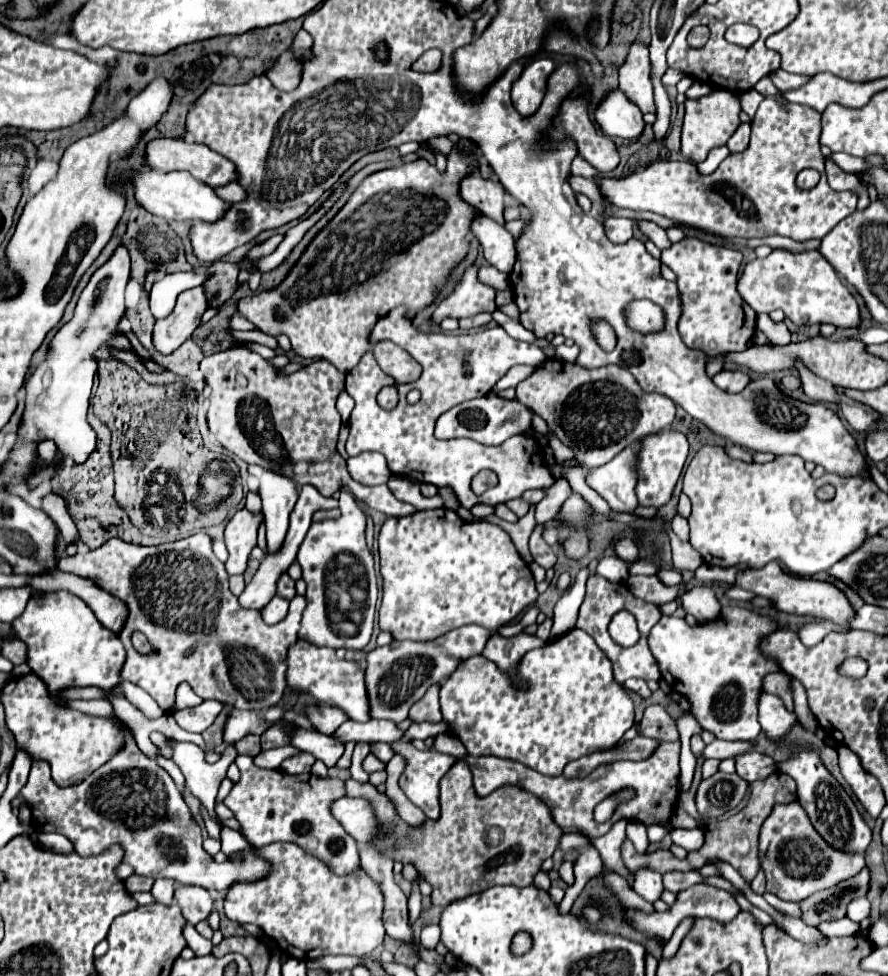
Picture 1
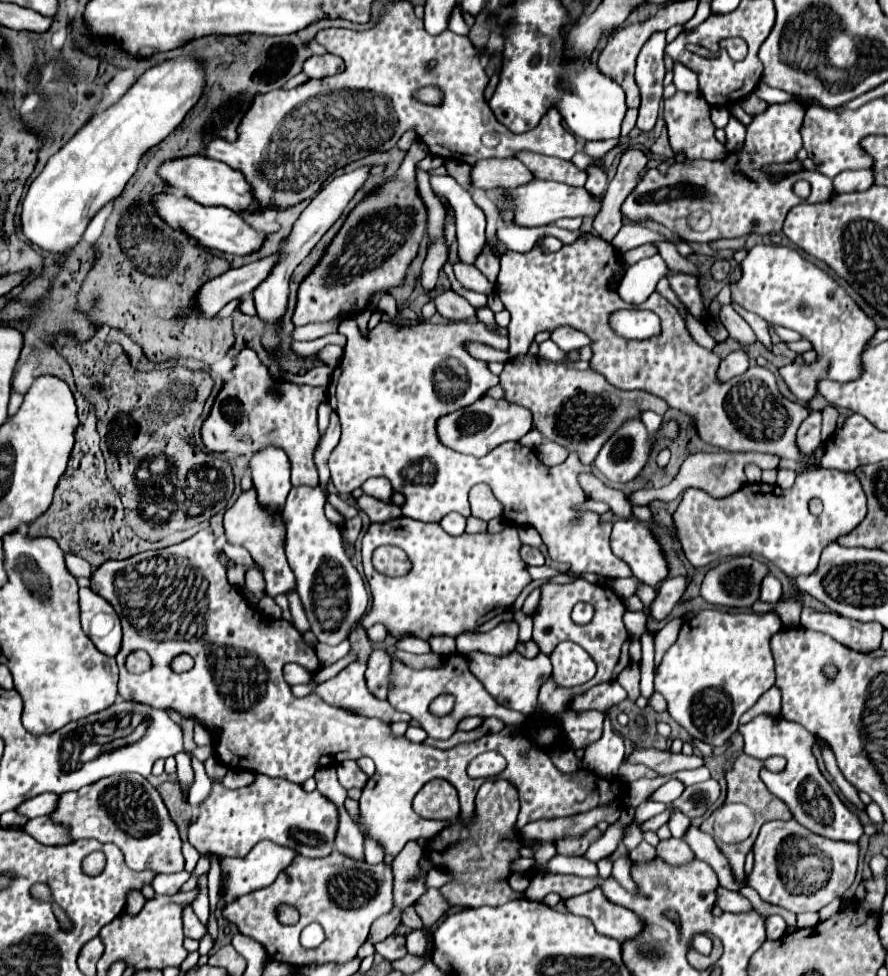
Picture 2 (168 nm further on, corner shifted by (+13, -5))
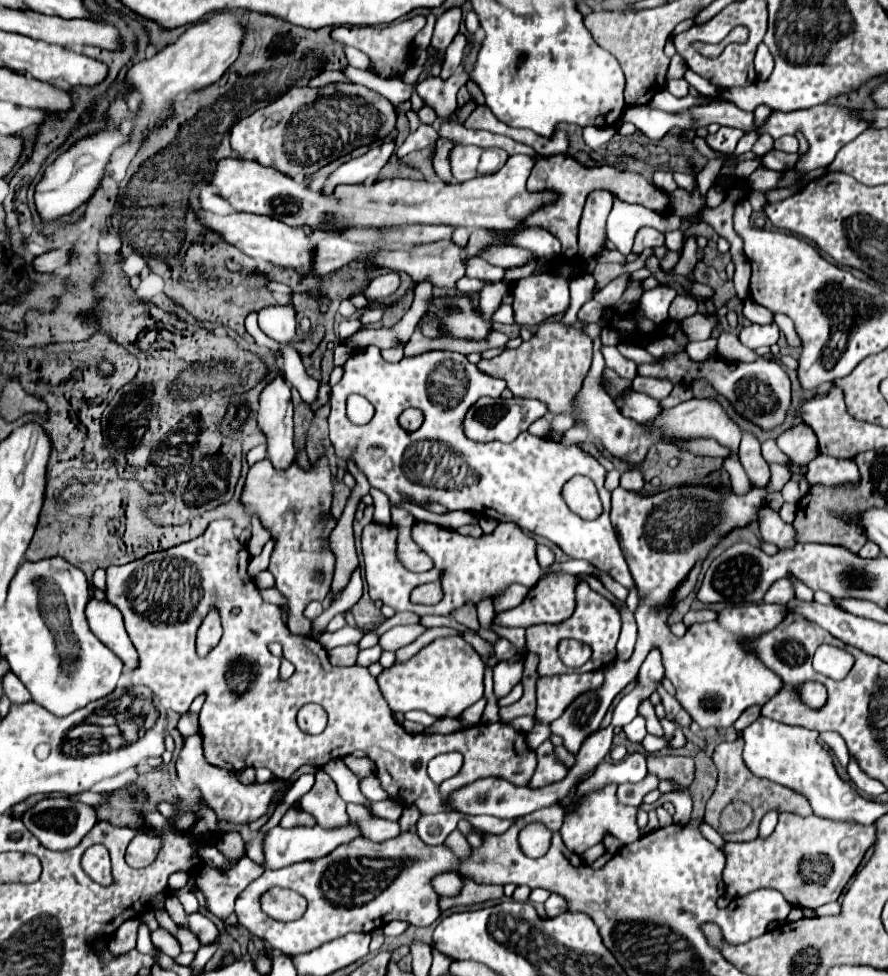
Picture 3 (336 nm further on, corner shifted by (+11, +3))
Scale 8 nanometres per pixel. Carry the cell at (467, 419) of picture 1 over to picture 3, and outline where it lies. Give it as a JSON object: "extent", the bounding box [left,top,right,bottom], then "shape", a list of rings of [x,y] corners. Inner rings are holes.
{"extent":[464,398,550,442],"shape":[[[480,398],[466,414],[464,418],[464,430],[466,436],[470,440],[476,442],[490,442],[490,440],[500,440],[500,442],[512,442],[520,432],[528,430],[528,426],[542,418],[548,416],[550,410],[544,402],[540,400],[524,400],[524,398],[510,398],[510,400],[502,400],[502,398]]]}

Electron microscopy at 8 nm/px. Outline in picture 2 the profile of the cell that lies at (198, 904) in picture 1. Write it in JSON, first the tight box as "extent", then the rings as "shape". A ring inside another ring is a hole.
{"extent":[182,906,206,940],"shape":[[[186,906],[186,908],[184,908],[182,918],[184,918],[184,936],[194,938],[194,940],[200,940],[200,938],[204,936],[206,928],[204,928],[202,922],[198,920],[198,916],[192,912],[192,906]]]}

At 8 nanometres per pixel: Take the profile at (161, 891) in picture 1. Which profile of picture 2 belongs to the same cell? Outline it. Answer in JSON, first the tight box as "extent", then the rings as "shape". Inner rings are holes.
{"extent":[152,870,191,894],"shape":[[[185,870],[178,874],[156,874],[152,880],[152,888],[156,890],[156,894],[174,894],[190,876],[191,873]]]}

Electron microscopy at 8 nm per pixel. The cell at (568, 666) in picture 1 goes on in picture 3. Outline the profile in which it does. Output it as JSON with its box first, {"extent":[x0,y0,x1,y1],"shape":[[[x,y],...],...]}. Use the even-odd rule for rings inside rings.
{"extent":[558,640,590,668],"shape":[[[566,640],[566,642],[560,642],[558,646],[558,652],[560,652],[560,658],[566,666],[570,668],[578,668],[582,666],[588,658],[590,658],[590,648],[582,642],[574,642],[574,640]]]}

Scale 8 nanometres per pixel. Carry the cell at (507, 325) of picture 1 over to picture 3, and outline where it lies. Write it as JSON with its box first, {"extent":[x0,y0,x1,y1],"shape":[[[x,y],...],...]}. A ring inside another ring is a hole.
{"extent":[456,276,490,294],"shape":[[[464,276],[464,278],[458,280],[456,288],[458,288],[460,294],[474,294],[474,292],[480,292],[480,288],[486,286],[486,284],[490,284],[490,282],[480,282],[480,280],[474,280],[474,278]]]}

